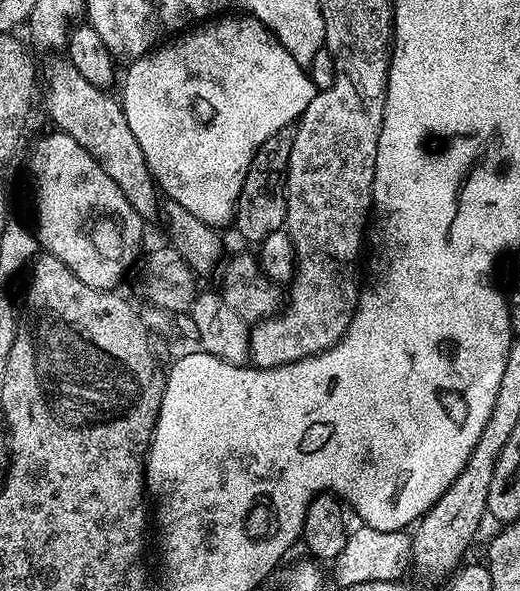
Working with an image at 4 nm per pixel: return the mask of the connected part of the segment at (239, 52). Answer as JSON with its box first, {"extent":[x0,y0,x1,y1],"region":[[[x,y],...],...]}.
{"extent":[120,16,315,228],"region":[[[218,16],[213,20],[203,21],[169,40],[149,50],[146,54],[141,54],[139,58],[133,59],[126,70],[126,79],[122,82],[122,94],[120,101],[124,116],[128,116],[128,128],[132,128],[132,136],[136,136],[136,144],[140,144],[140,152],[144,152],[144,160],[148,164],[150,174],[158,183],[158,189],[169,201],[180,204],[180,208],[188,208],[196,220],[204,220],[204,224],[215,228],[222,228],[222,225],[229,223],[233,219],[234,212],[238,208],[238,197],[242,191],[244,180],[248,176],[248,168],[252,164],[252,156],[280,128],[285,126],[294,126],[301,119],[302,114],[308,108],[308,104],[315,96],[315,88],[310,79],[307,67],[296,64],[263,22],[257,22],[255,18],[249,16]]]}

